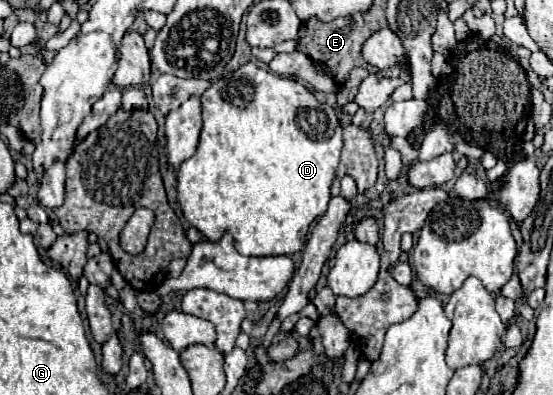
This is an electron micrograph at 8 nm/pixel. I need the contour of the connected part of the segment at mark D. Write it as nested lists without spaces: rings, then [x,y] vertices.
[[[246,62],[232,74],[216,80],[210,84],[210,88],[202,94],[202,132],[200,132],[200,144],[188,160],[184,160],[178,168],[178,204],[182,208],[184,218],[200,230],[200,234],[208,240],[220,240],[222,234],[228,230],[234,236],[236,250],[240,254],[250,256],[272,256],[272,254],[294,254],[304,248],[308,226],[314,218],[322,216],[328,208],[330,200],[330,184],[334,180],[334,172],[340,162],[340,150],[342,150],[342,126],[338,122],[338,116],[332,106],[326,106],[316,100],[316,96],[298,80],[278,76],[266,68],[256,66],[254,62]]]

